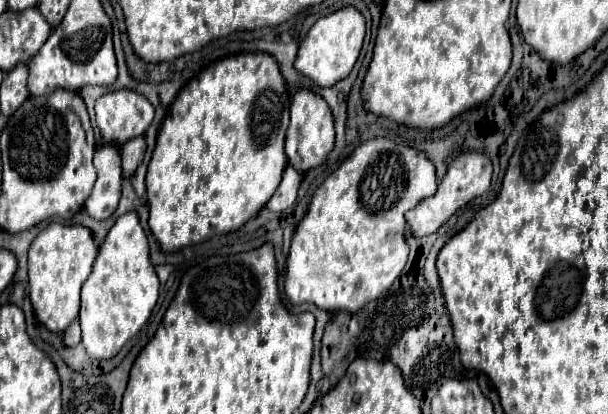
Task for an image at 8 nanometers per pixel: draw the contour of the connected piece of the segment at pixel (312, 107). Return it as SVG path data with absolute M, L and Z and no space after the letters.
M301 89L299 93L293 95L291 101L291 123L287 129L287 143L285 143L289 165L293 169L299 169L301 173L307 173L309 169L315 169L327 161L327 155L333 151L333 145L335 145L335 129L327 101L309 89Z

